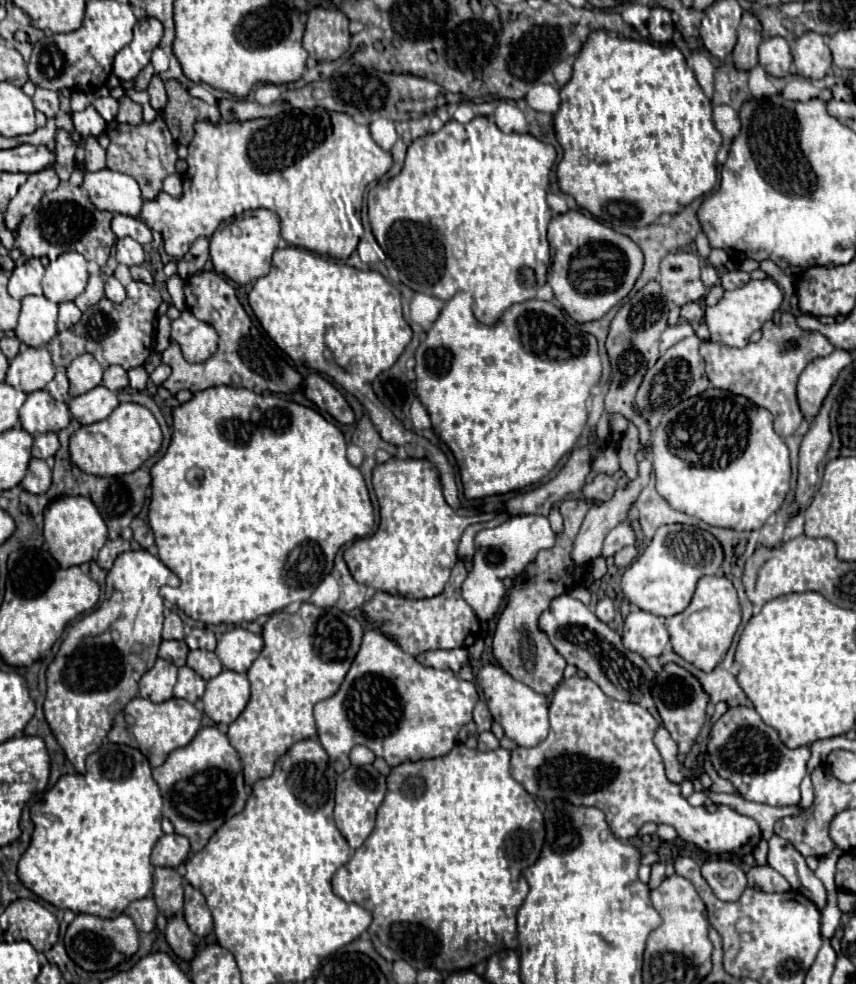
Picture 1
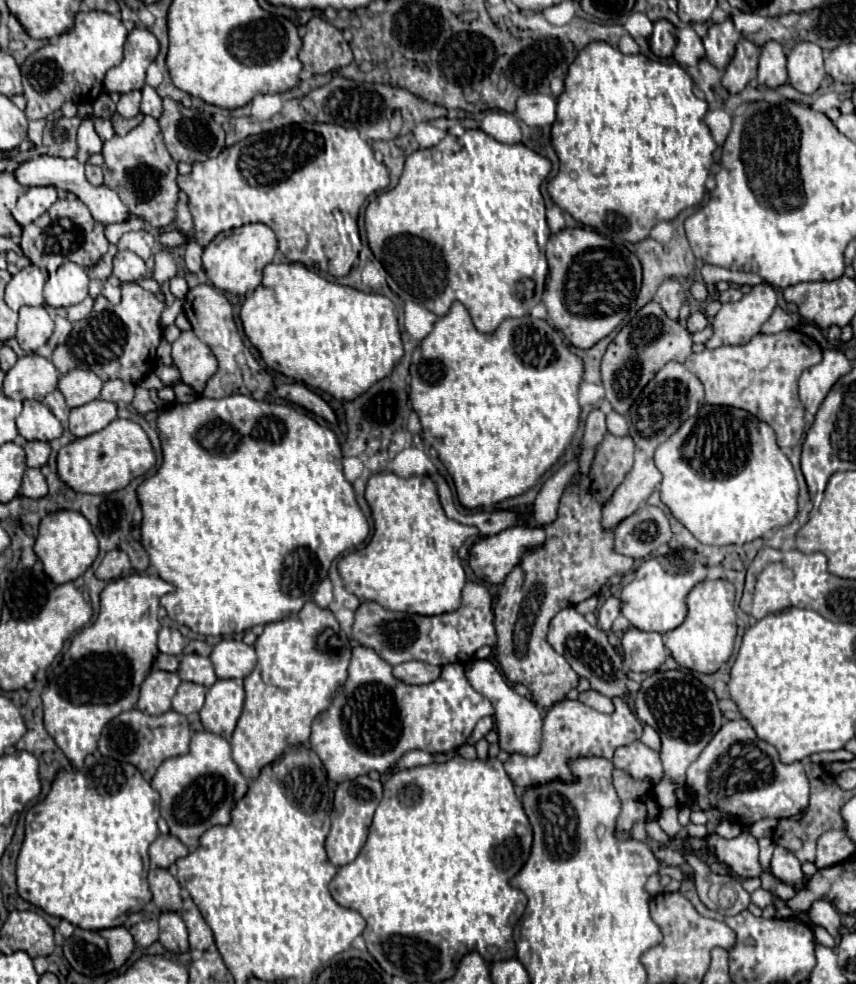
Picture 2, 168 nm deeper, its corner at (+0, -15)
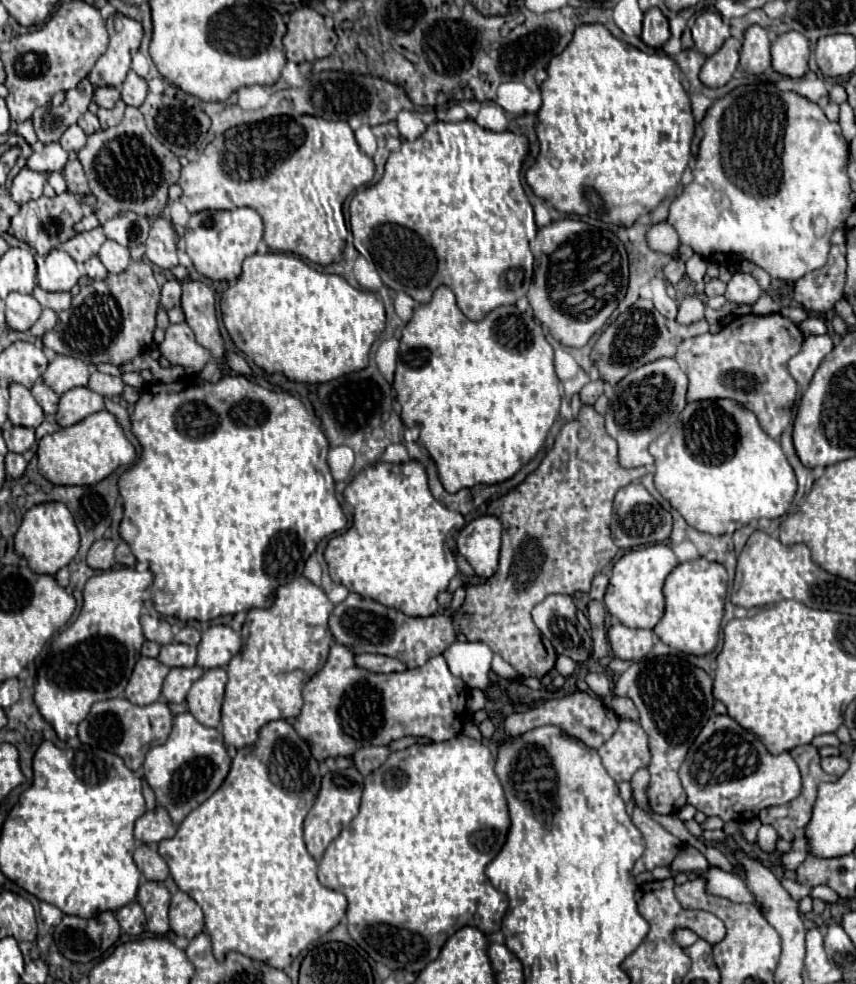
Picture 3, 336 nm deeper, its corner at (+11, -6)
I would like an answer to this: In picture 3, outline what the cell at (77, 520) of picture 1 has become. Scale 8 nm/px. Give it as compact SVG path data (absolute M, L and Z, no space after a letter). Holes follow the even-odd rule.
M41 503L31 507L15 535L15 551L29 561L35 573L55 575L61 567L69 565L79 551L79 531L65 503Z

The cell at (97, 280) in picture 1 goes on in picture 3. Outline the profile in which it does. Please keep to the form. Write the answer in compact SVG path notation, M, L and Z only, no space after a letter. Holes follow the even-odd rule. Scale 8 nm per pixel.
M35 287L33 297L41 303L41 307L49 307L49 309L53 309L53 311L57 311L57 313L69 309L71 299L73 299L71 293L47 293L47 291L43 291L41 287Z

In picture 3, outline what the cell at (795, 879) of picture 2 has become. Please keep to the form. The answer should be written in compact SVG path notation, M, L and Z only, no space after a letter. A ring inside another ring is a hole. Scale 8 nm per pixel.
M763 825L761 829L759 829L759 837L757 837L757 845L765 851L765 853L775 853L775 849L777 849L777 831L773 829L773 827L769 827L769 825Z

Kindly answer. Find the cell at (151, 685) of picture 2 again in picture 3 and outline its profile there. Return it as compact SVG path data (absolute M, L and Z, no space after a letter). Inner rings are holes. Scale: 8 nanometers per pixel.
M141 657L133 669L133 675L129 679L125 697L133 705L151 705L161 697L161 685L167 677L169 667L159 663L157 659Z

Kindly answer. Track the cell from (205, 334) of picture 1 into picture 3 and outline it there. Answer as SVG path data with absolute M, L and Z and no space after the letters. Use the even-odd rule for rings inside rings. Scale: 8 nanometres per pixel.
M187 323L169 325L165 329L165 341L159 349L171 365L181 365L191 375L199 373L211 361L211 353L195 341Z

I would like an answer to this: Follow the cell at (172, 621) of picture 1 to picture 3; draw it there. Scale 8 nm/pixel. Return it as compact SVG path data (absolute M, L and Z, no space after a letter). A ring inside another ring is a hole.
M143 615L141 625L143 625L143 633L149 641L155 641L159 645L165 645L165 643L173 641L171 625L165 619L155 619L151 615Z

